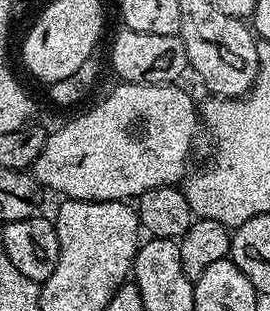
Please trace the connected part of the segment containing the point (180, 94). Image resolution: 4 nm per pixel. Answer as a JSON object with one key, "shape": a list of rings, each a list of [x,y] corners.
{"shape":[[[119,82],[117,86],[95,107],[87,106],[83,115],[68,120],[59,131],[51,130],[47,134],[44,149],[40,149],[40,157],[36,157],[32,168],[34,178],[47,192],[55,191],[58,197],[67,199],[134,201],[148,193],[148,189],[183,182],[186,162],[194,147],[194,134],[200,128],[200,111],[196,103],[194,107],[193,97],[182,85],[172,83]]]}

